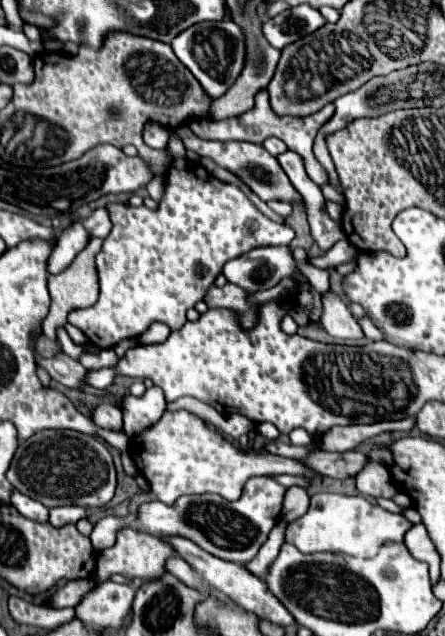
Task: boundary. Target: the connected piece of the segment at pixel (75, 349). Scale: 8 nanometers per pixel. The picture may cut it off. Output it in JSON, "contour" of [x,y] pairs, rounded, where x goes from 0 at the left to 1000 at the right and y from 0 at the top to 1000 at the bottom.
{"contour":[[[133,514],[128,517],[128,531],[139,550],[166,566],[178,568],[178,563],[184,557],[200,555],[198,541],[166,541],[144,514]]]}

